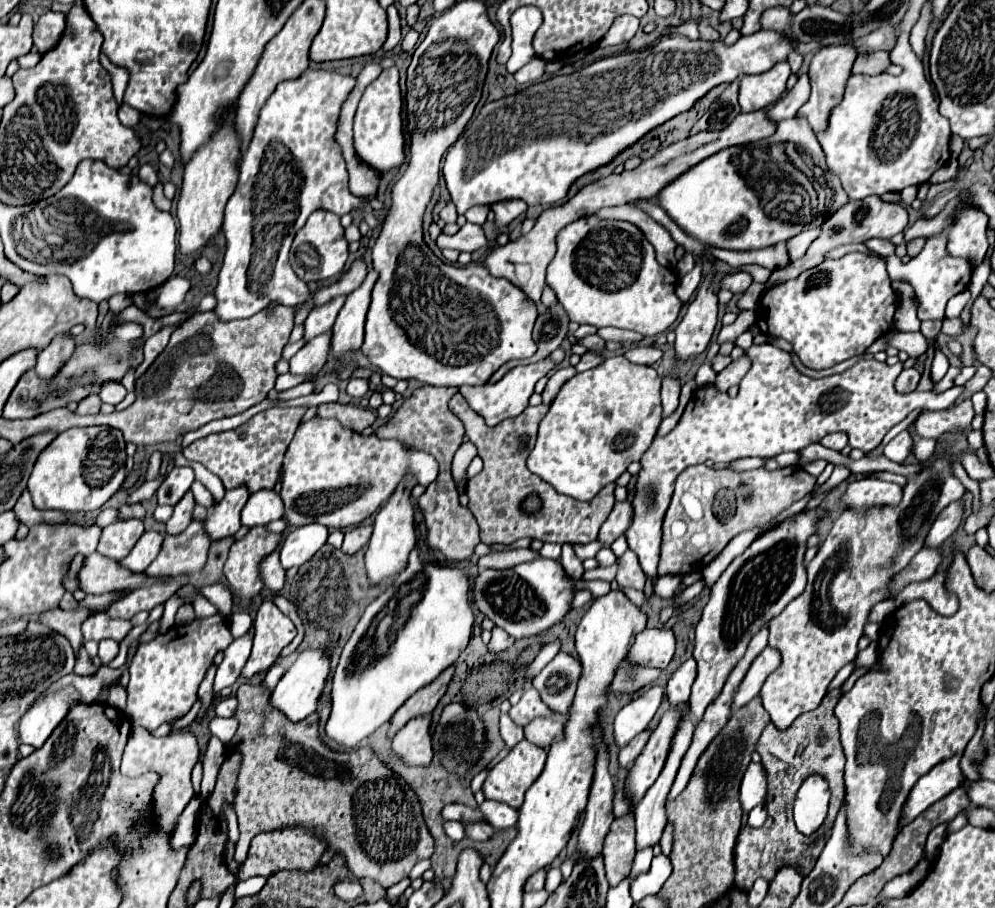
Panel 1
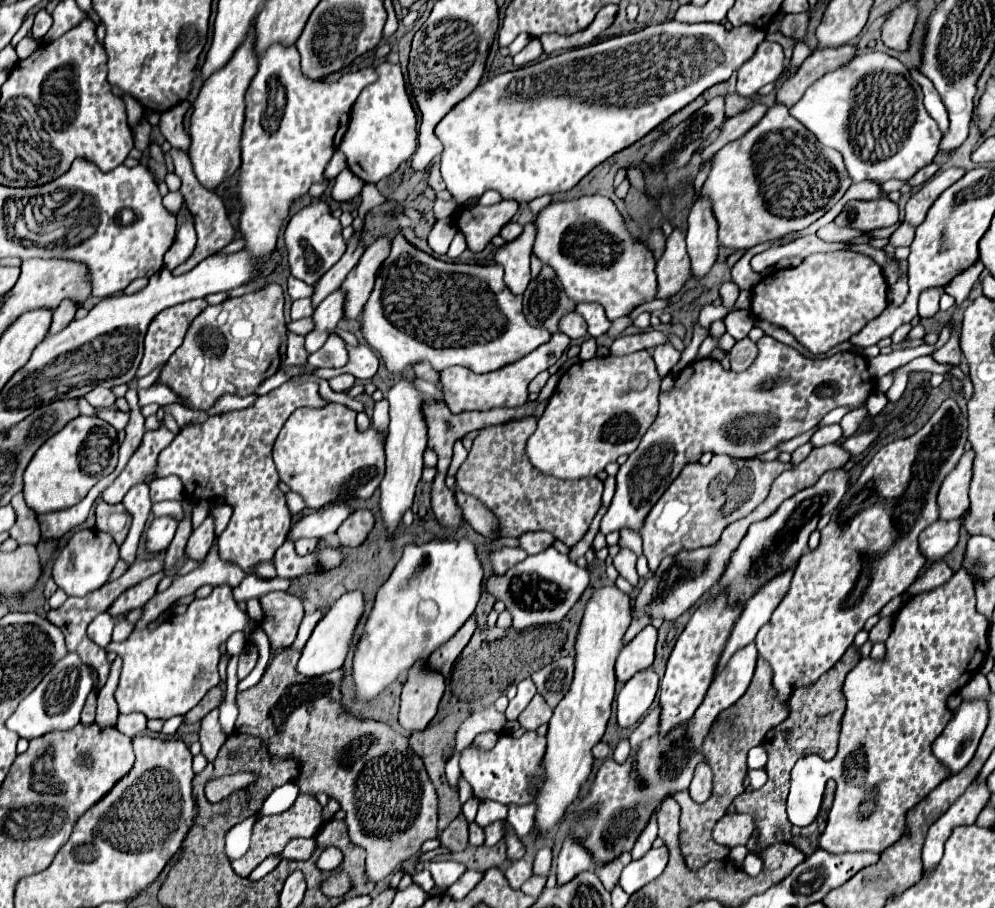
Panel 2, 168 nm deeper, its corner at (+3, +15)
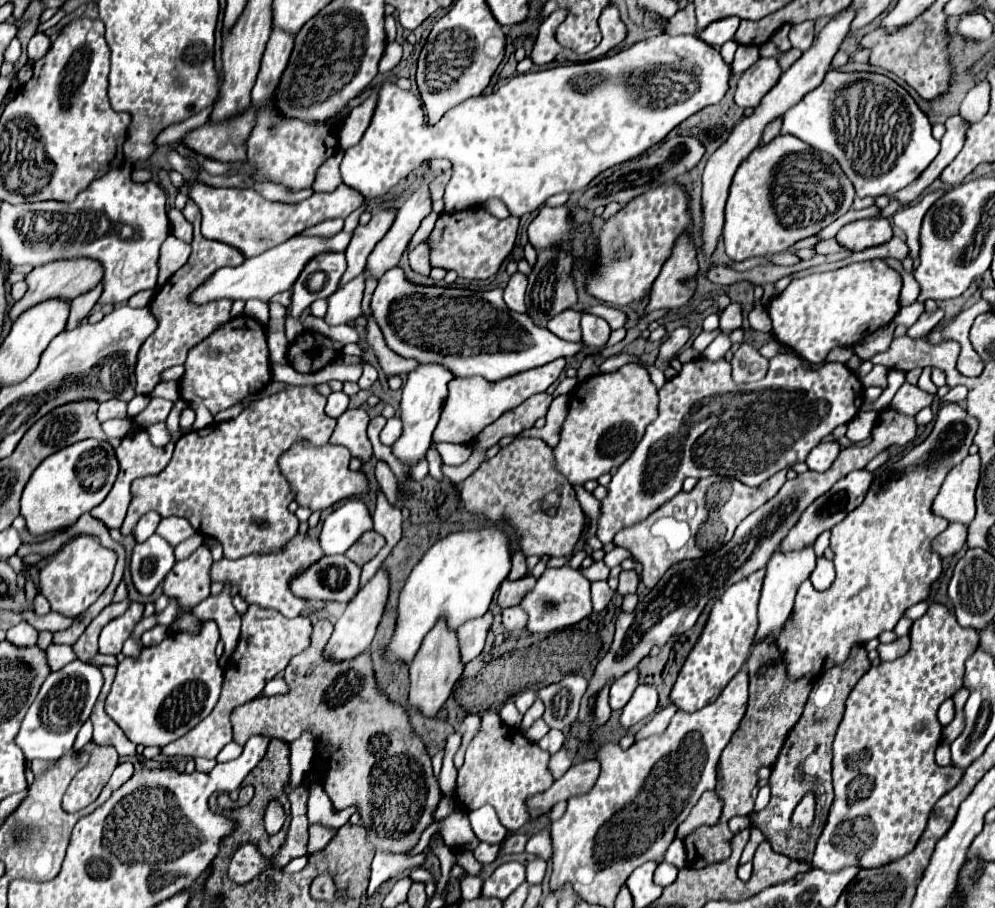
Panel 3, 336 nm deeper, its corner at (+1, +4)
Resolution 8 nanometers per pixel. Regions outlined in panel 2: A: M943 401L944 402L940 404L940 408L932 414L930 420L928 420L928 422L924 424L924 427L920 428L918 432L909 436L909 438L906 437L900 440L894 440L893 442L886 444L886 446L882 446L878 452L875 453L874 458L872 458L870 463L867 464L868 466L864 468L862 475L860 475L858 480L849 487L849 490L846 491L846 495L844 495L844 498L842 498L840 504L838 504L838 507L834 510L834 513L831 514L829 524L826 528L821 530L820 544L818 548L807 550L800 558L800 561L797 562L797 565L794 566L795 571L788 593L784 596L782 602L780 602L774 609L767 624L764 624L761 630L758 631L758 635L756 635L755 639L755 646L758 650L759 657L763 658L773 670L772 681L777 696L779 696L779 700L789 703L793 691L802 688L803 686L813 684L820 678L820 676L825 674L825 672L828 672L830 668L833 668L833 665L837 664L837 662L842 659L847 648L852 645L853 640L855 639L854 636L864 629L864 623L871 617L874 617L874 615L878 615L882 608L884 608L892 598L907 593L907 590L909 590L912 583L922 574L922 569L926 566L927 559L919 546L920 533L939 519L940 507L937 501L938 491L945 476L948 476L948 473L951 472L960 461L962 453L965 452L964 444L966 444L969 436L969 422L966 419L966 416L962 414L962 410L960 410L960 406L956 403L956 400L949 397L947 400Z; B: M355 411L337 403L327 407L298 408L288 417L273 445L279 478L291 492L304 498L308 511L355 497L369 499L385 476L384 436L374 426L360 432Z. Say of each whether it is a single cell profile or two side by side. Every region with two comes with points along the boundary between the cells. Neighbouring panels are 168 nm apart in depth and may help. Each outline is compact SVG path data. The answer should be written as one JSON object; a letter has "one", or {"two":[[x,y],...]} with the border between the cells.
{"A":"one","B":"one"}

